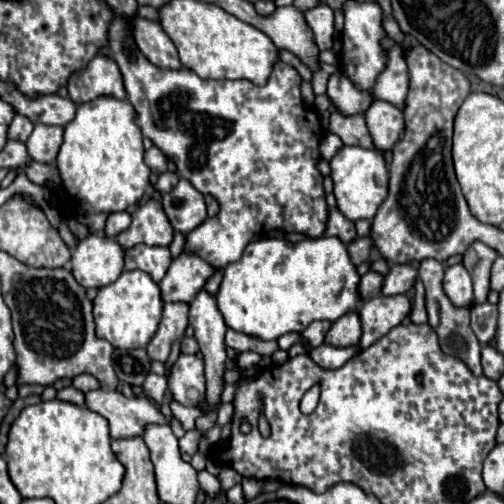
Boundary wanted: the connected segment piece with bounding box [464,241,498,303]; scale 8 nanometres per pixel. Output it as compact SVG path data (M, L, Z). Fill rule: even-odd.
M480 241L472 243L470 249L464 253L464 263L470 269L474 281L474 303L486 303L490 291L490 267L496 255L498 253L494 249L490 249Z

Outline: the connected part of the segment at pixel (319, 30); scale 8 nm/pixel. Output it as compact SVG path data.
M318 5L304 13L310 29L314 31L316 45L320 49L332 49L334 39L334 13L328 5Z

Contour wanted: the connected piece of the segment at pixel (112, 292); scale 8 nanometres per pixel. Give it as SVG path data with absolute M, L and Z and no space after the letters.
M124 271L114 283L100 287L94 299L96 335L116 349L144 349L154 337L162 317L162 297L158 283L144 271Z

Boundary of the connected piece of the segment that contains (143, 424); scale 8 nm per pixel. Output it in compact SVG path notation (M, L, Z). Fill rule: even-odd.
M96 389L86 393L86 407L110 421L112 439L130 439L144 435L150 423L166 423L166 417L148 397L126 397L114 389Z

